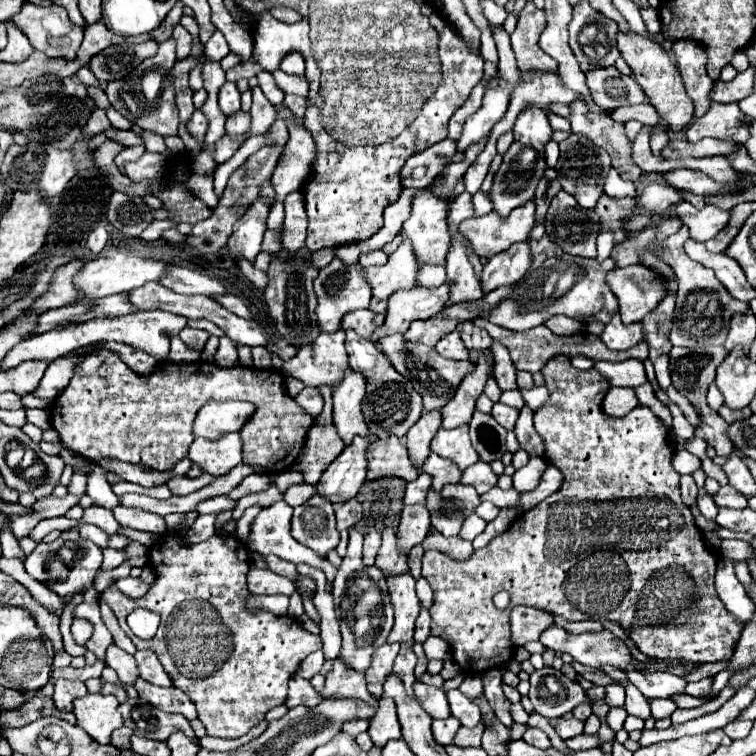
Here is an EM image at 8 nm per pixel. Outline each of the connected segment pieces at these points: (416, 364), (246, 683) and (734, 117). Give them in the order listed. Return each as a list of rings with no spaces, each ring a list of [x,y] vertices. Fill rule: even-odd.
[[[404,333],[388,335],[388,337],[380,339],[380,343],[376,343],[376,345],[390,359],[390,363],[396,367],[396,371],[400,375],[404,375],[408,381],[412,381],[414,389],[422,395],[426,411],[444,407],[452,399],[462,377],[474,369],[474,365],[470,361],[444,359],[442,355],[436,355],[436,351],[432,347],[424,347],[422,343],[408,343],[408,339],[404,339]]]
[[[170,533],[162,535],[150,547],[150,565],[156,573],[156,581],[150,585],[144,597],[138,600],[127,598],[114,584],[104,591],[104,601],[110,605],[110,609],[118,617],[120,627],[132,639],[136,649],[156,651],[174,687],[182,689],[196,705],[198,719],[204,723],[210,737],[238,739],[246,735],[254,725],[264,719],[264,715],[272,707],[278,707],[286,701],[288,679],[296,673],[302,659],[306,659],[312,651],[322,649],[320,635],[308,633],[290,615],[278,617],[266,611],[246,611],[244,601],[246,573],[250,569],[250,551],[234,535],[216,533],[208,541],[196,545],[188,545],[180,537]],[[192,599],[208,603],[208,607],[212,607],[212,611],[220,615],[220,623],[228,627],[232,639],[232,651],[228,659],[220,663],[220,671],[212,671],[212,675],[204,675],[204,679],[188,679],[188,675],[180,675],[180,671],[172,667],[172,659],[168,659],[168,643],[164,643],[164,635],[168,635],[168,615],[172,615],[176,607],[192,603]],[[136,607],[148,607],[160,613],[162,621],[158,633],[152,639],[138,639],[126,625],[128,613]]]
[[[712,103],[708,113],[700,119],[694,119],[684,133],[690,143],[696,143],[704,137],[744,143],[750,135],[750,123],[746,121],[746,115],[740,111],[738,103]]]

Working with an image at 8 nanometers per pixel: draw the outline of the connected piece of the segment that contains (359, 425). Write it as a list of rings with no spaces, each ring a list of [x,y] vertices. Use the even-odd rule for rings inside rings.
[[[348,369],[344,373],[344,379],[332,387],[332,399],[334,399],[334,425],[338,429],[338,435],[348,445],[352,437],[368,435],[366,421],[362,417],[362,399],[366,395],[366,379],[362,373]]]

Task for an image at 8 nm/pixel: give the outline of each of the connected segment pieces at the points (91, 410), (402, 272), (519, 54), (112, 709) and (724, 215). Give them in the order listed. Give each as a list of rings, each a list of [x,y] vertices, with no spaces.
[[[100,349],[82,357],[74,367],[74,377],[68,387],[52,403],[50,425],[58,431],[64,447],[80,453],[92,463],[100,457],[114,457],[136,465],[148,465],[156,471],[168,471],[188,455],[188,447],[194,441],[192,421],[198,409],[214,397],[214,391],[222,391],[222,401],[242,399],[260,407],[240,429],[244,461],[260,465],[268,469],[268,473],[288,469],[292,463],[280,461],[286,459],[290,451],[292,461],[298,457],[314,421],[286,393],[284,375],[274,369],[258,371],[242,365],[224,369],[200,361],[188,367],[174,363],[160,365],[160,369],[150,375],[138,375],[122,363],[116,353]]]
[[[402,233],[404,241],[388,257],[386,265],[366,267],[366,279],[372,285],[372,311],[386,311],[388,297],[400,289],[412,289],[418,277],[418,259],[412,251],[410,239]]]
[[[532,1],[526,3],[526,7],[520,11],[520,21],[512,37],[514,53],[520,71],[544,71],[544,73],[556,73],[558,63],[548,57],[538,47],[538,37],[542,35],[546,27],[546,15],[544,11],[536,9]]]
[[[88,693],[74,699],[76,725],[82,727],[98,743],[110,743],[110,733],[122,725],[122,715],[118,711],[118,701],[114,695]]]
[[[682,201],[676,205],[676,215],[690,229],[690,237],[702,243],[712,239],[718,231],[722,231],[730,219],[730,211],[724,211],[716,205],[706,203],[704,209],[696,209],[688,201]]]

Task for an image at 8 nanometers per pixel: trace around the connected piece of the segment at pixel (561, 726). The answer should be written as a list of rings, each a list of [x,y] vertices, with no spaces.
[[[558,719],[558,727],[556,727],[556,733],[562,737],[562,739],[570,739],[570,737],[576,737],[584,731],[584,723],[580,719]]]

